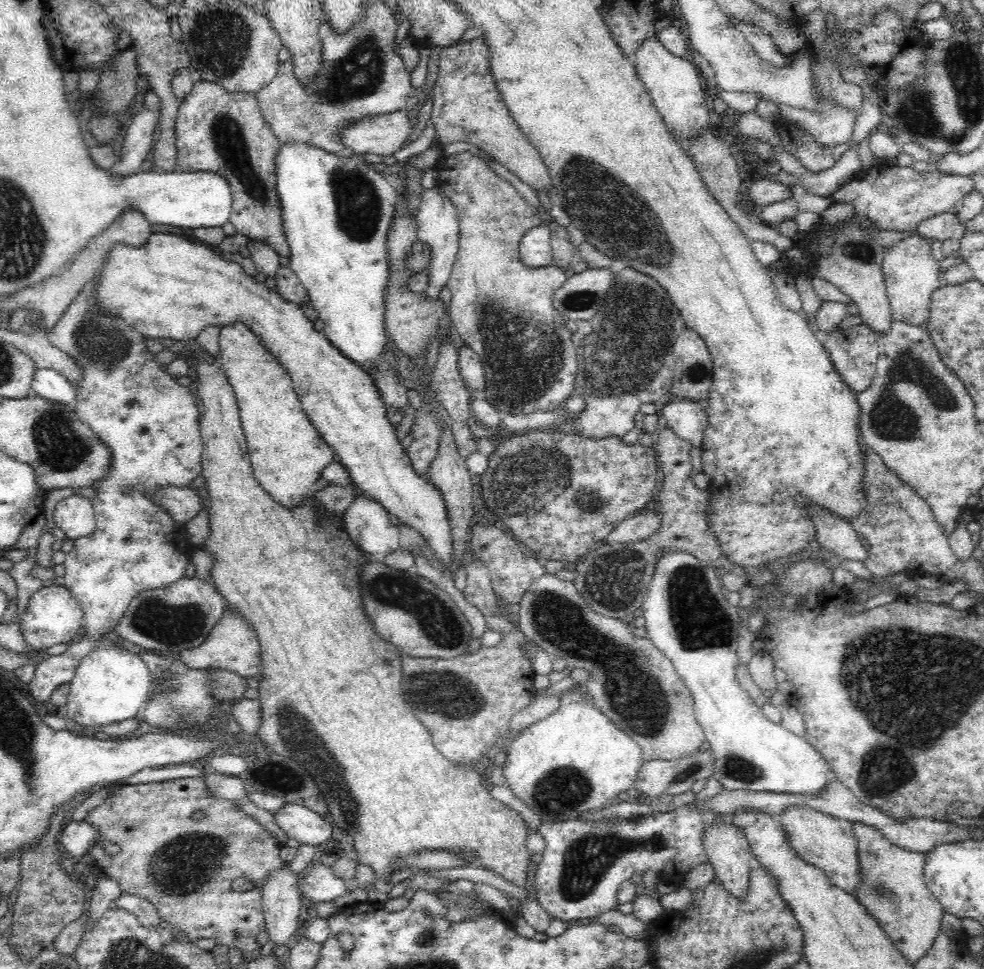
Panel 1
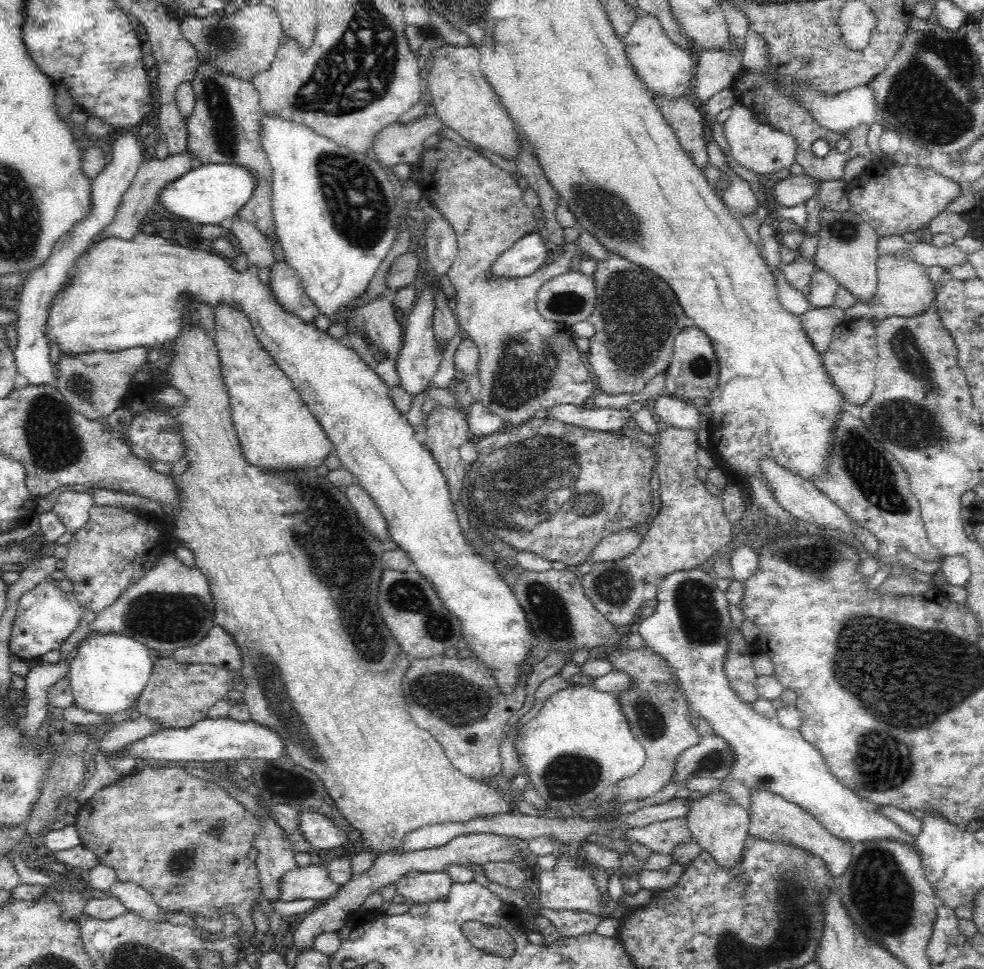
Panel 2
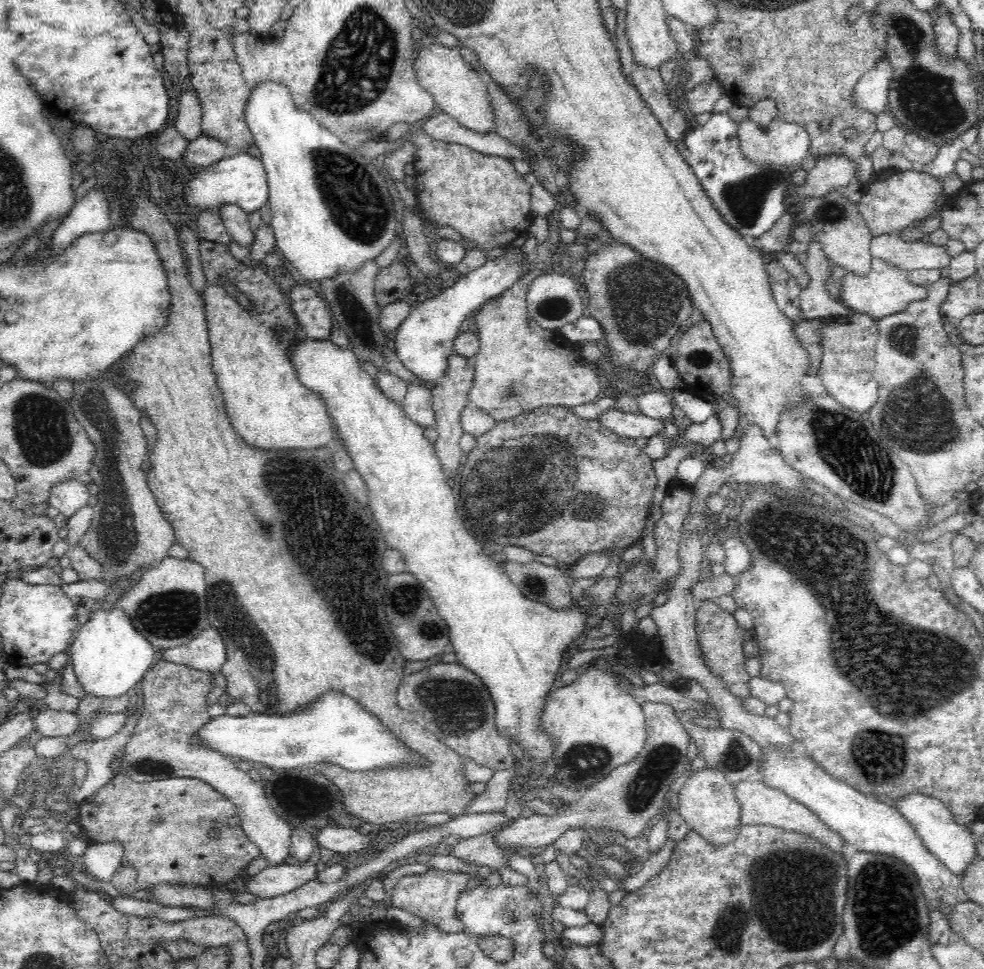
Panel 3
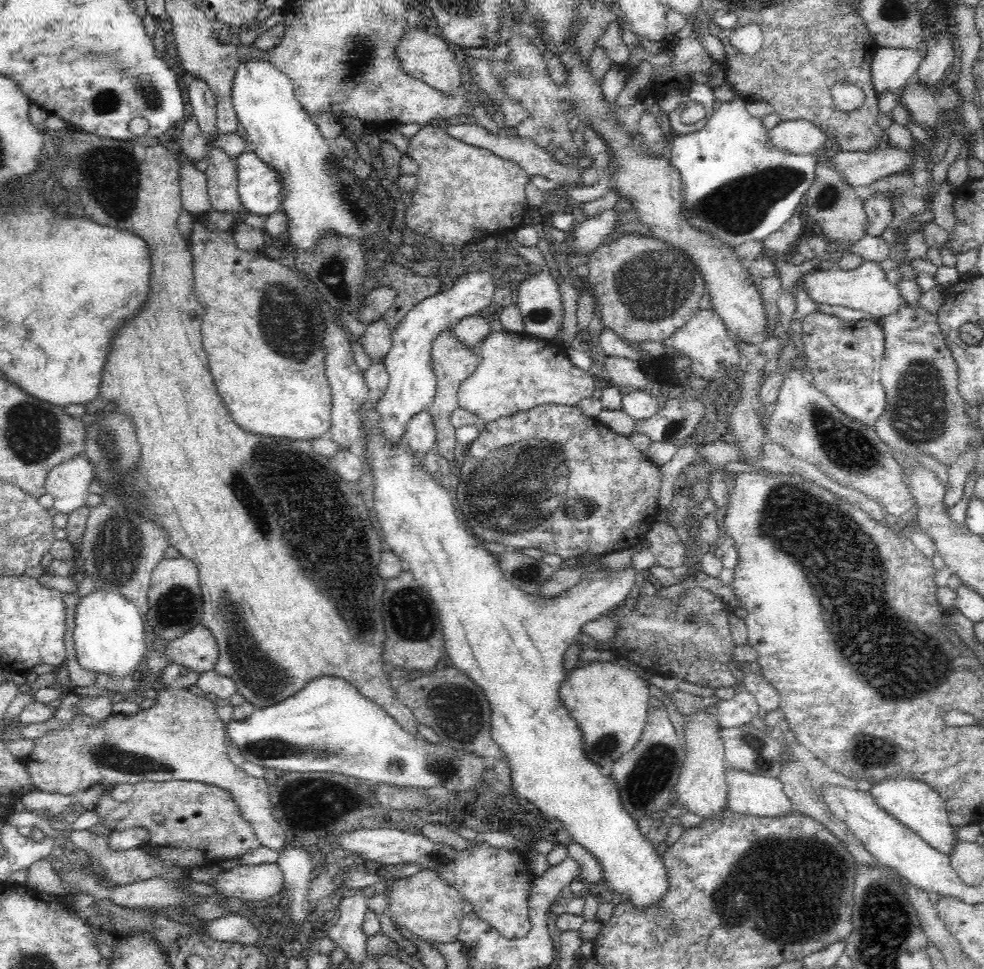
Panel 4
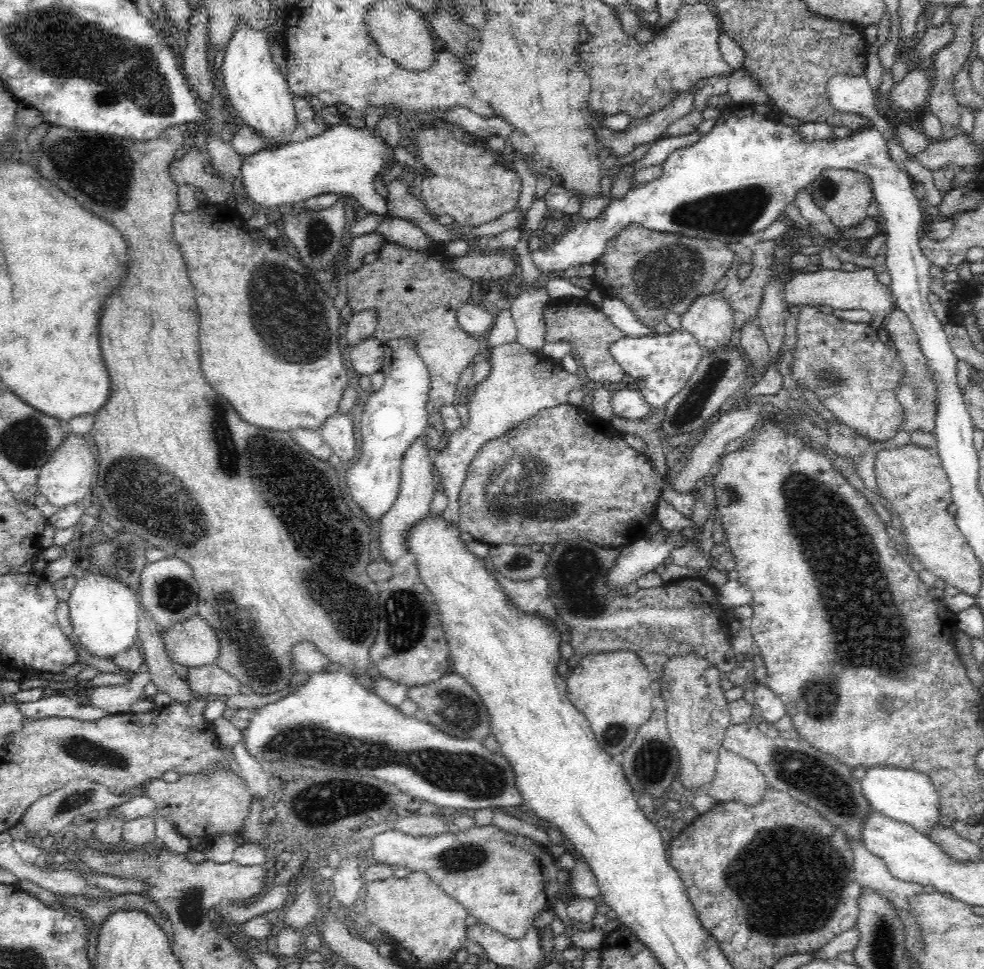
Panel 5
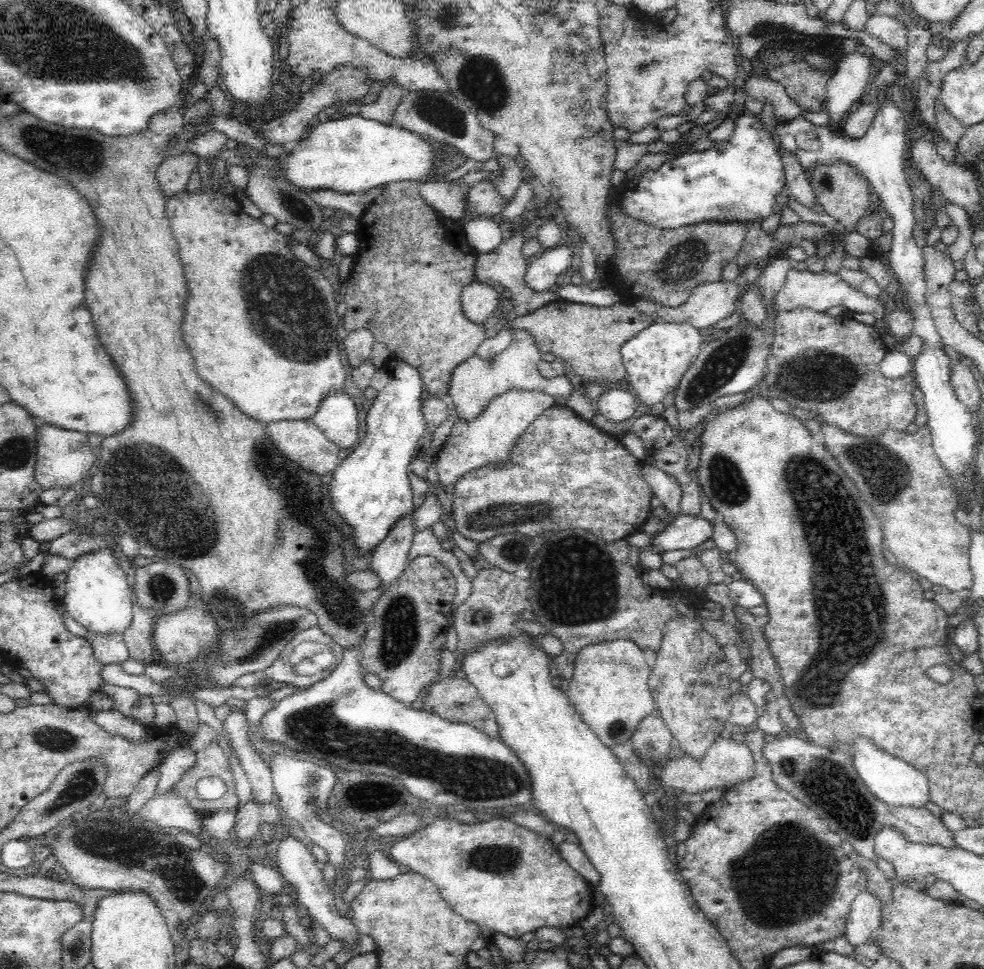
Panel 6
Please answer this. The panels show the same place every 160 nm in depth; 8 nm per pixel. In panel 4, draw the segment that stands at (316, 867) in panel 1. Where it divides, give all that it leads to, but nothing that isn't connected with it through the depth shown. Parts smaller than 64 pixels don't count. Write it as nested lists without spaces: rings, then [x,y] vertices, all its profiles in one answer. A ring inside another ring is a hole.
[[[277,862],[256,865],[241,864],[240,868],[231,868],[228,869],[228,872],[220,874],[220,878],[216,880],[216,888],[220,888],[224,896],[236,896],[236,898],[242,898],[249,904],[275,900],[284,886],[284,875]]]

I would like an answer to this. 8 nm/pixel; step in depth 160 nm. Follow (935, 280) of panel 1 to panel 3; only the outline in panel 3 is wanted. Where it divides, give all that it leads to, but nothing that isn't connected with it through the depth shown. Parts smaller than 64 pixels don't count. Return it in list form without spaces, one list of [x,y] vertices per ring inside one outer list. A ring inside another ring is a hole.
[[[873,258],[871,271],[866,276],[847,274],[842,282],[839,301],[851,312],[870,315],[875,320],[903,311],[912,301],[921,301],[927,297],[927,287],[909,281],[908,272],[890,266],[882,259]]]

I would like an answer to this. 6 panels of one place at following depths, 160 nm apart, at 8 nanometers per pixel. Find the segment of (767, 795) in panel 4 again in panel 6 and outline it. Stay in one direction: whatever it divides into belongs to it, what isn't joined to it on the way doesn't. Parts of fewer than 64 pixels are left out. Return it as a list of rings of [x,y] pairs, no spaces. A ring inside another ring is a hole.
[[[724,737],[717,738],[709,747],[708,754],[700,760],[691,756],[682,756],[676,760],[666,760],[660,768],[660,780],[667,790],[680,788],[680,792],[702,794],[707,790],[729,791],[739,782],[747,781],[754,775],[756,761],[746,743],[737,743]]]

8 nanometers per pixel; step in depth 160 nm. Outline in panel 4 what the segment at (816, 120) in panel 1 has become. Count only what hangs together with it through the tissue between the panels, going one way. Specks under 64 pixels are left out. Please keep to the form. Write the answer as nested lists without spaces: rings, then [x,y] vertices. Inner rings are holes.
[[[878,47],[871,61],[871,81],[876,96],[884,93],[898,96],[906,82],[915,74],[924,59],[926,47],[913,50],[903,48]]]

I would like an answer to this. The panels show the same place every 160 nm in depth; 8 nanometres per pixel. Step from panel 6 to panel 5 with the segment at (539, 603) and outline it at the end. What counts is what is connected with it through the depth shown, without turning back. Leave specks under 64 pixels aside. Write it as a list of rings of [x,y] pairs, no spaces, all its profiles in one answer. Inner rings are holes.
[[[570,540],[554,546],[554,552],[548,556],[543,576],[548,579],[548,600],[552,602],[552,614],[556,614],[557,621],[564,622],[568,638],[572,638],[569,642],[572,645],[572,656],[568,660],[570,668],[578,666],[585,655],[625,650],[638,655],[653,676],[660,676],[670,657],[694,652],[713,663],[724,676],[728,676],[739,663],[725,626],[729,611],[718,603],[716,588],[710,581],[705,577],[697,577],[689,583],[675,580],[659,587],[632,590],[632,594],[628,594],[627,589],[612,590],[607,586],[606,578],[620,553],[621,549],[600,548],[587,540]]]

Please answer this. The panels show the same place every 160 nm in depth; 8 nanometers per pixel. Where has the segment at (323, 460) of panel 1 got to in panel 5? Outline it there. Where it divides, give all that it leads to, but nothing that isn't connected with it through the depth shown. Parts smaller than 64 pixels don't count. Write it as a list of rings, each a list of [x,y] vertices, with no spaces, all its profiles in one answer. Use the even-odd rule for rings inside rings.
[[[216,204],[200,206],[200,208],[195,208],[194,212],[177,210],[173,217],[174,238],[179,244],[192,286],[196,288],[196,302],[200,310],[200,362],[202,362],[202,372],[206,372],[206,378],[212,388],[224,397],[240,418],[248,424],[284,432],[294,429],[320,429],[326,420],[337,414],[340,396],[342,396],[344,386],[347,385],[346,370],[340,357],[337,341],[340,313],[333,305],[333,293],[310,270],[306,270],[299,260],[286,251],[282,252],[281,248],[272,248],[272,242],[262,236],[262,231],[258,232],[258,229],[248,226],[247,221],[242,217],[236,218],[236,226],[228,224],[228,228],[218,228],[218,205]]]

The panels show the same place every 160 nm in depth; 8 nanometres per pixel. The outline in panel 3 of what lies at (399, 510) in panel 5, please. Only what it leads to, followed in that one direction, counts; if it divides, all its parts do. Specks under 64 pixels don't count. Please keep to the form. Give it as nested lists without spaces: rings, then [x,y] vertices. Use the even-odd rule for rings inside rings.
[[[416,381],[406,382],[406,394],[400,406],[407,417],[420,428],[434,428],[432,403],[433,394],[430,389]]]

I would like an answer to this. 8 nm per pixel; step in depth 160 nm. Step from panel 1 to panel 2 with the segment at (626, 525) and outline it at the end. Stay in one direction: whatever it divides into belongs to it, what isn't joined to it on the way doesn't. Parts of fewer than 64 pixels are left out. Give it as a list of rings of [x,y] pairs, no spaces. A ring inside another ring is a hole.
[[[625,529],[604,538],[591,553],[590,562],[614,562],[622,556],[631,555],[643,542],[644,536],[636,529]]]

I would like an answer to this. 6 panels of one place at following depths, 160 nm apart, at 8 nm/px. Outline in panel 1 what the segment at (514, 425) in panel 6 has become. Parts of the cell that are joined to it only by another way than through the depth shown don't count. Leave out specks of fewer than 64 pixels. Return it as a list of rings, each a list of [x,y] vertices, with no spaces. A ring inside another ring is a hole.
[[[458,156],[448,157],[435,165],[437,188],[450,198],[459,218],[458,250],[447,286],[451,290],[449,312],[465,344],[479,355],[485,370],[485,398],[504,414],[530,414],[552,411],[568,398],[574,388],[576,350],[565,328],[567,318],[553,308],[553,294],[570,276],[554,266],[535,269],[520,260],[519,244],[524,233],[541,224],[538,206],[529,205],[515,187],[485,164],[468,168],[458,164]]]

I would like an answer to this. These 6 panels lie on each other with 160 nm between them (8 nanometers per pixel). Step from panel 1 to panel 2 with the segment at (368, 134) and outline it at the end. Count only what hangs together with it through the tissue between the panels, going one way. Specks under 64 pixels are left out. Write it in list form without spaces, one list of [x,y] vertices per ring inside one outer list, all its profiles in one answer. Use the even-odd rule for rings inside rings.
[[[433,112],[421,115],[410,125],[393,123],[376,134],[369,153],[385,168],[402,163],[412,165],[421,158],[424,140],[443,130],[443,126]]]

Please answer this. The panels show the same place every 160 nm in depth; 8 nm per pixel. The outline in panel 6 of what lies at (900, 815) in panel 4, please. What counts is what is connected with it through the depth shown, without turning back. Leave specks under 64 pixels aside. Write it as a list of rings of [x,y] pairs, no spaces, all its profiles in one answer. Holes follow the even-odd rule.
[[[860,737],[854,744],[854,766],[868,791],[889,807],[922,808],[930,801],[929,780],[923,772],[908,764],[904,759],[895,758],[880,750],[872,741]]]

